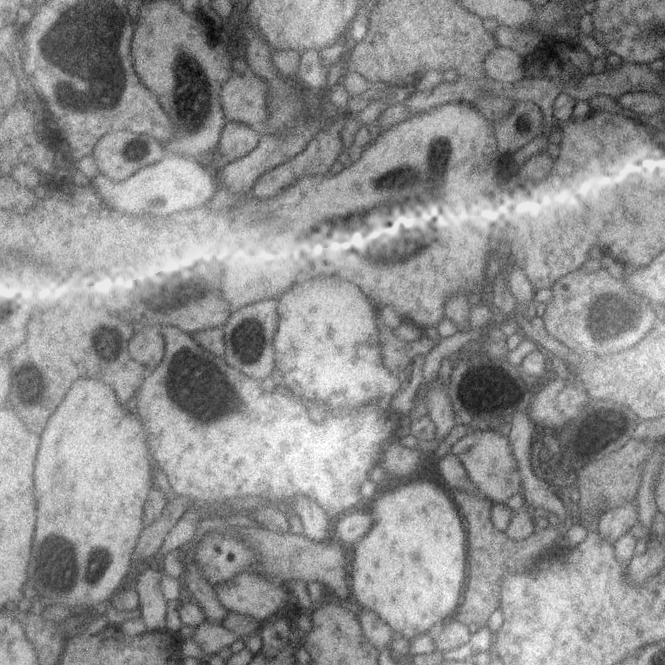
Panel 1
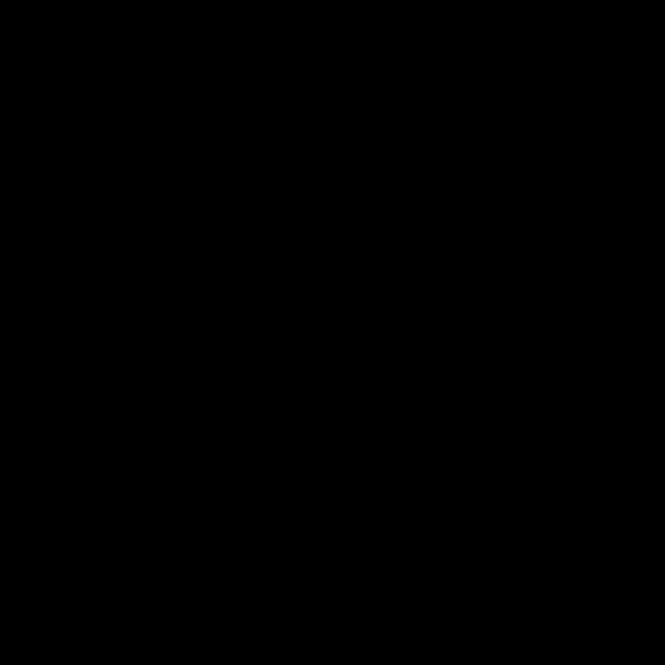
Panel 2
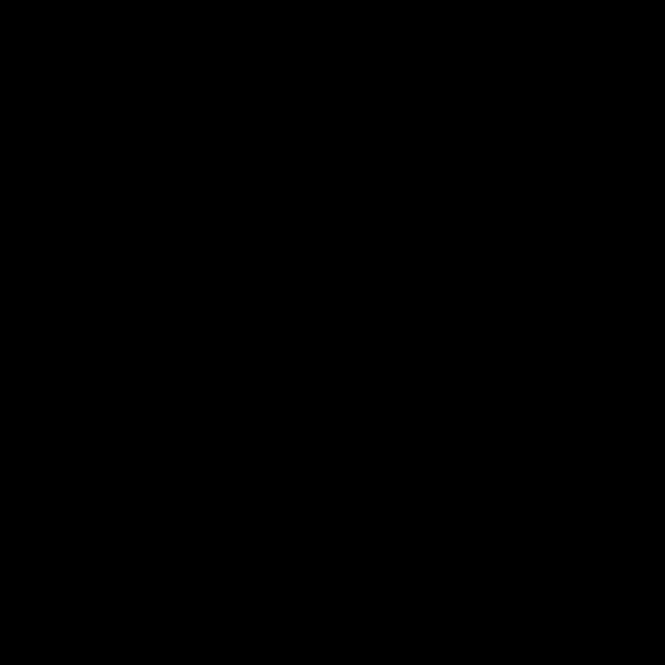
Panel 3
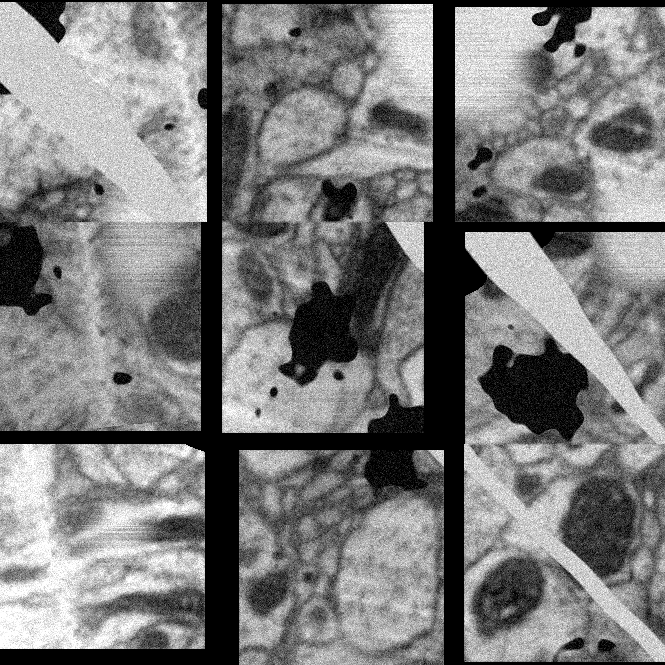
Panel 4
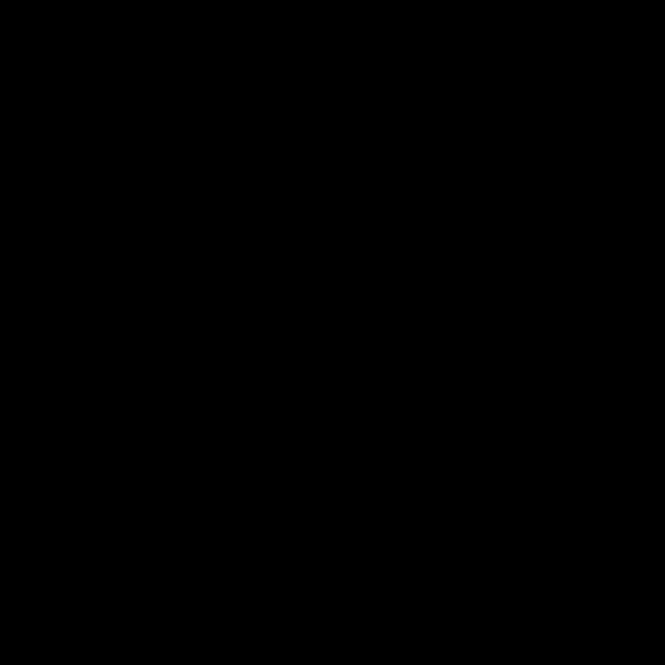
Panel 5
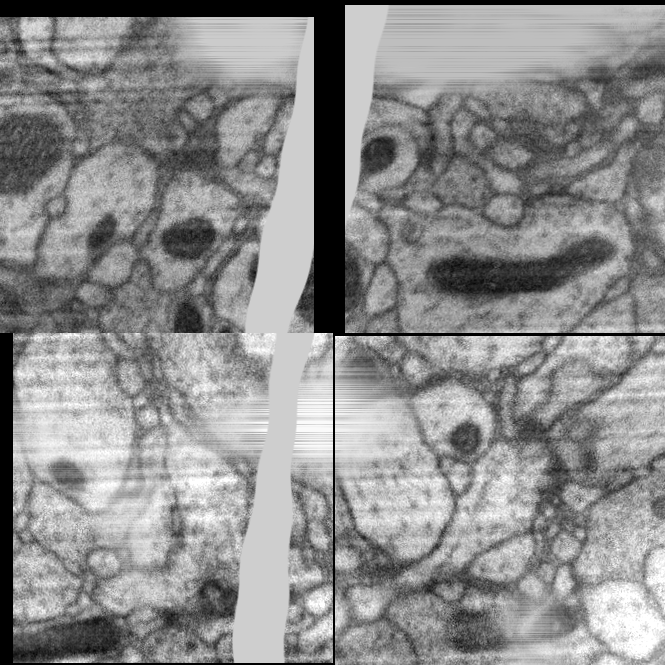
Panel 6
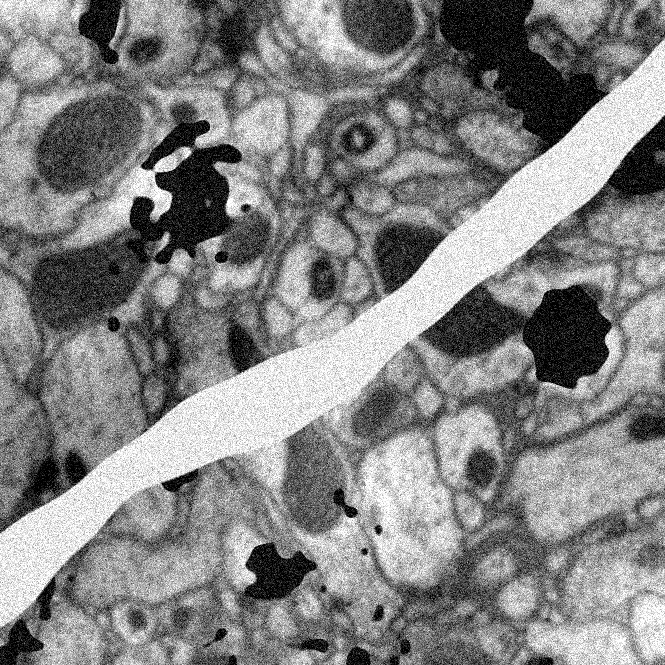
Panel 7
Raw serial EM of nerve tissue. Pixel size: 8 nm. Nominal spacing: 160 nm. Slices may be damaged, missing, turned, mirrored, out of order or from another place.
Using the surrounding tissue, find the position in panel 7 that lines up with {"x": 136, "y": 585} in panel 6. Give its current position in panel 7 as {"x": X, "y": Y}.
{"x": 168, "y": 642}

